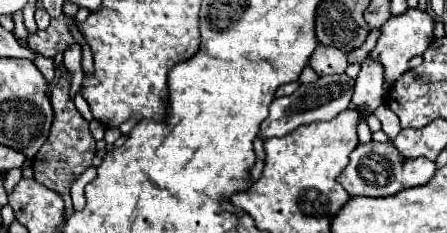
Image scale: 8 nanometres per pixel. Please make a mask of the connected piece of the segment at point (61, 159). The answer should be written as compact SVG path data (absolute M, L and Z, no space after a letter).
M65 70L61 74L61 78L57 80L57 84L51 88L51 104L53 104L53 112L55 112L51 136L47 138L43 148L39 150L39 156L33 158L35 180L45 184L47 188L55 190L57 194L61 194L61 198L65 200L65 214L67 216L73 214L73 204L71 204L71 194L69 194L71 184L91 166L91 162L97 154L95 138L89 132L89 124L75 108L69 90L71 90L71 74Z

